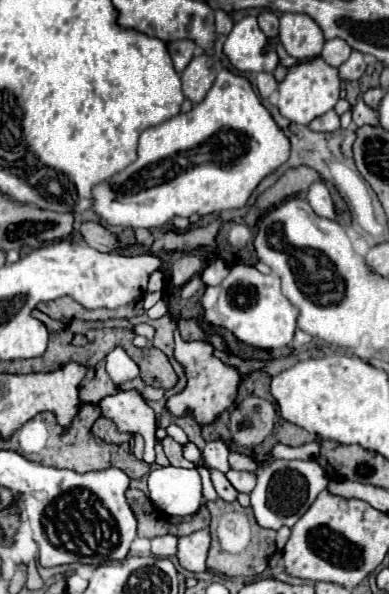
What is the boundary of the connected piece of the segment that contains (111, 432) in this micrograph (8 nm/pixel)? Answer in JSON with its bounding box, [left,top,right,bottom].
[93,418,131,444]

